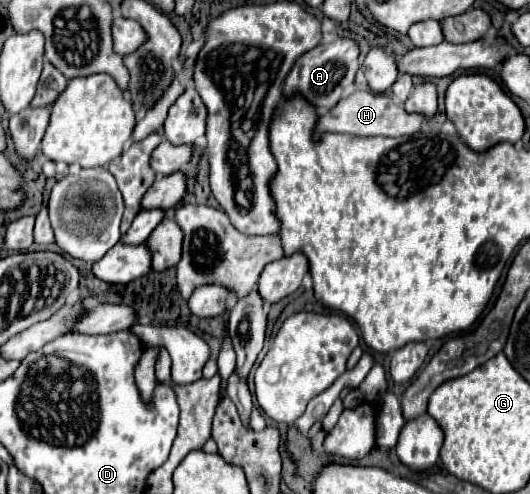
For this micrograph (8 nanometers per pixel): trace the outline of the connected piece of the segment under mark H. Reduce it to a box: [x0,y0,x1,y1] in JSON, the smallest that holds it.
[313,91,423,141]

